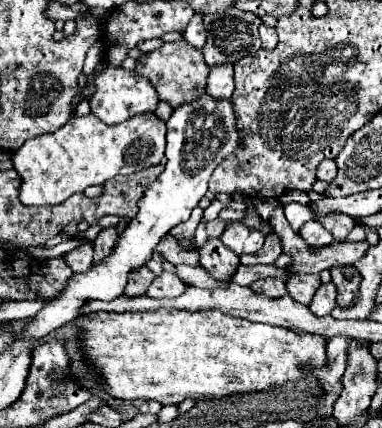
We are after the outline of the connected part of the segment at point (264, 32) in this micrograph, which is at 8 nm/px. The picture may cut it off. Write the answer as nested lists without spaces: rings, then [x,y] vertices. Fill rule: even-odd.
[[[260,25],[260,39],[262,39],[262,47],[264,49],[274,49],[276,43],[278,43],[278,35],[274,29],[266,27],[266,25]]]

